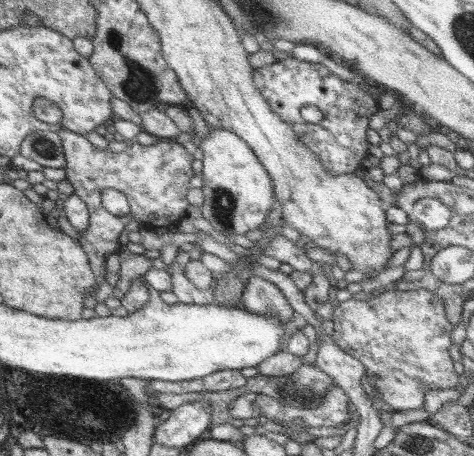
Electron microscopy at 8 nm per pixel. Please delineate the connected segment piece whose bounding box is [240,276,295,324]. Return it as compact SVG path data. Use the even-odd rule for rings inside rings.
M253 276L246 283L242 297L244 309L252 313L261 313L262 316L277 316L282 324L290 322L295 315L294 309L274 284Z

